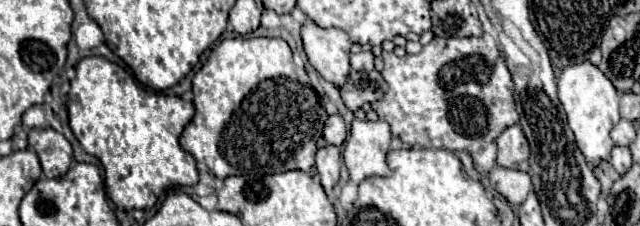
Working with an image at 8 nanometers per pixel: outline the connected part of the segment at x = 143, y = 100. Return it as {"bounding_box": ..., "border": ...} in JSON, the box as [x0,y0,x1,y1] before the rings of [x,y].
{"bounding_box":[68,56,198,208],"border":[[[104,56],[82,58],[76,64],[76,78],[70,82],[68,114],[70,128],[80,146],[102,162],[106,194],[118,208],[152,208],[166,188],[194,186],[198,182],[196,160],[178,144],[184,126],[194,116],[194,104],[182,100],[180,96],[168,96],[164,92],[154,92],[140,84],[134,84],[132,74],[120,64],[114,64]]]}

